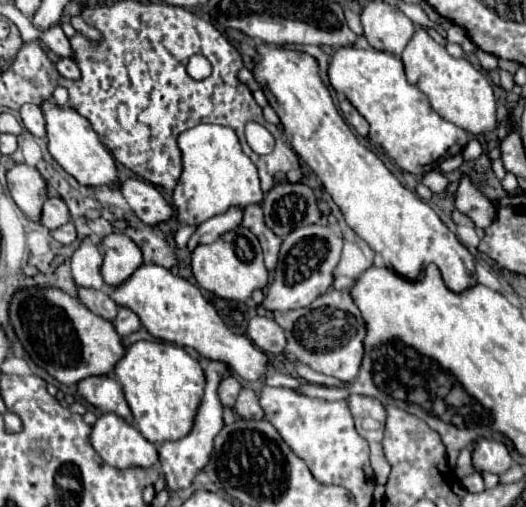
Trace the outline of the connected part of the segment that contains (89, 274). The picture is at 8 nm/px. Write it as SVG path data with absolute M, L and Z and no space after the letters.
M83 238L79 248L71 256L73 280L79 286L101 290L103 288L103 276L99 272L101 270L101 260L103 260L103 256L101 256L99 248L93 246L89 238Z

